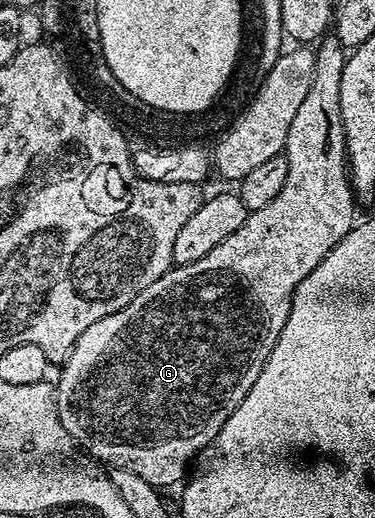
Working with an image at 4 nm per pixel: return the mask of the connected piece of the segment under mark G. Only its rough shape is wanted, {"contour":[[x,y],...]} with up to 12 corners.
{"contour":[[326,34],[288,178],[92,322],[56,379],[87,457],[183,483],[356,223]]}

